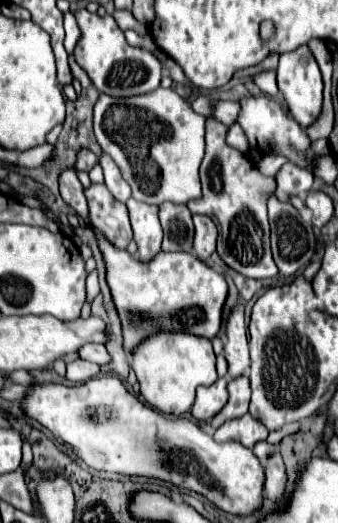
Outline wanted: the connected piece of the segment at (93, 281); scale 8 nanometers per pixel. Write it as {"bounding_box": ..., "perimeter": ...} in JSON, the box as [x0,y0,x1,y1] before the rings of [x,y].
{"bounding_box":[87,269,99,301],"perimeter":[[[95,269],[87,277],[87,301],[93,301],[97,293],[99,293],[99,277],[97,277],[97,269]]]}

